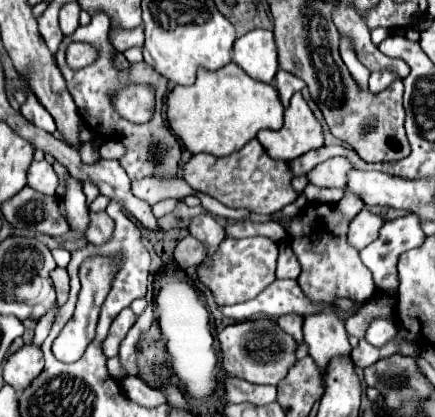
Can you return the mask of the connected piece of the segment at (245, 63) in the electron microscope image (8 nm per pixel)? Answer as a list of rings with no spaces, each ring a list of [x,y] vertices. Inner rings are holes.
[[[252,30],[234,42],[232,62],[238,64],[250,78],[272,82],[278,70],[274,34],[270,30]]]

